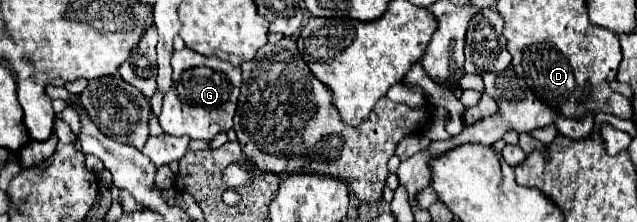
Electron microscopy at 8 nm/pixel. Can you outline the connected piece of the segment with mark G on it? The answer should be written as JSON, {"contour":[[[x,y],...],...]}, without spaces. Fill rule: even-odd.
{"contour":[[[188,48],[172,56],[172,90],[164,96],[164,106],[158,116],[162,130],[170,136],[188,136],[198,140],[212,140],[220,132],[232,128],[236,100],[240,94],[240,68],[212,56],[200,56]]]}

